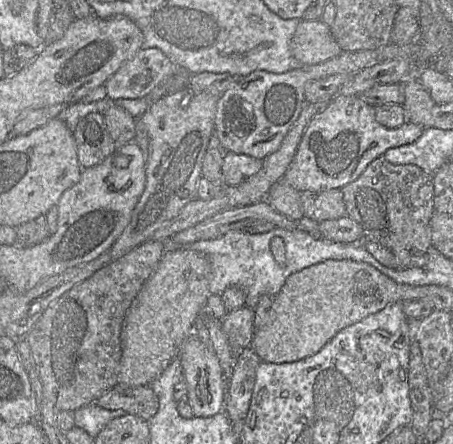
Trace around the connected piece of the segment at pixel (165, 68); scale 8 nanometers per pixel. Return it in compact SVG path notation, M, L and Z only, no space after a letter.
M141 48L105 82L112 100L146 97L177 67L160 49Z

